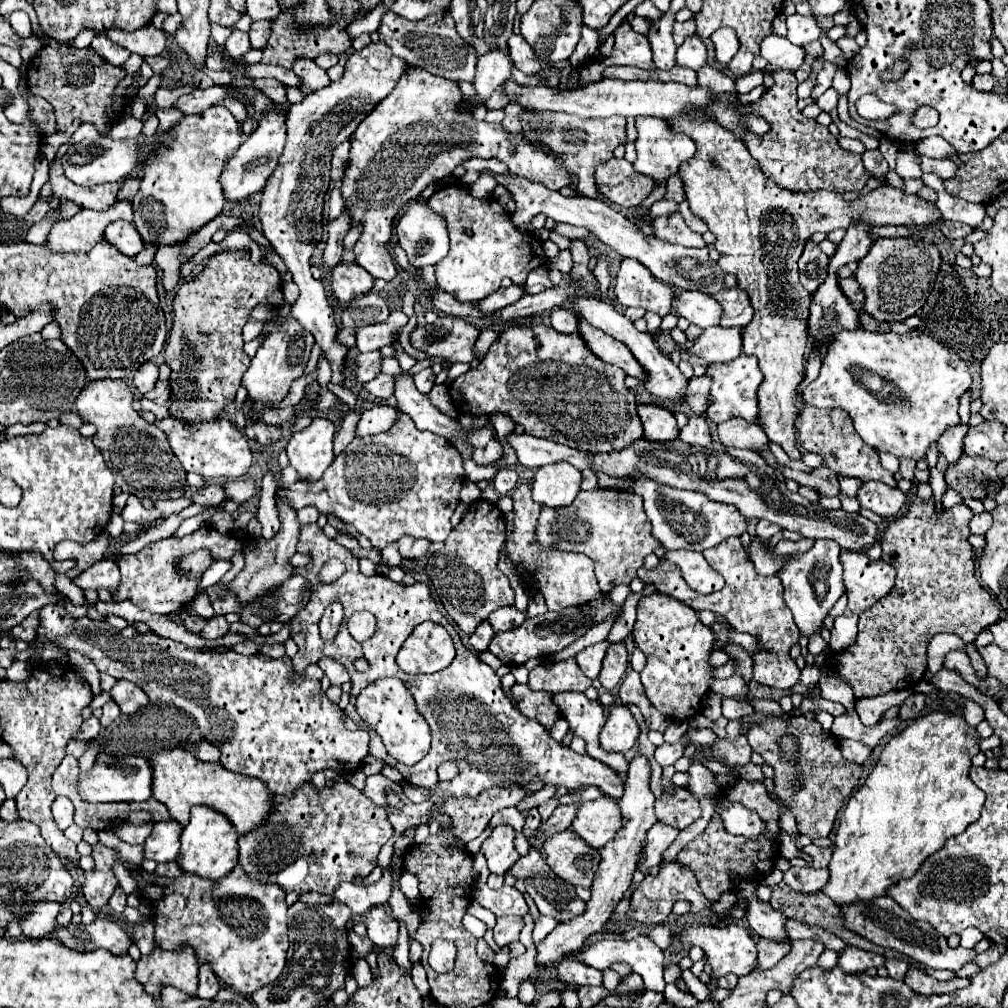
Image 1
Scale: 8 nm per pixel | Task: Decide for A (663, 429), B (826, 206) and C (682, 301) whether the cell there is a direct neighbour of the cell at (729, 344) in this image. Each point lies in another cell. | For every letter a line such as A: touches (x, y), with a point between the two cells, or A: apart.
A: apart
B: touches (741, 339)
C: touches (711, 326)

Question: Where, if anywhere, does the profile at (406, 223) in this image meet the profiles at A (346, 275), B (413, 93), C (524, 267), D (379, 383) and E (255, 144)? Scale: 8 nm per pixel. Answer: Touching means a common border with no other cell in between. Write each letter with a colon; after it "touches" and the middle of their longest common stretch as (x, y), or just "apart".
A: apart
B: touches (400, 213)
C: touches (447, 232)
D: apart
E: apart

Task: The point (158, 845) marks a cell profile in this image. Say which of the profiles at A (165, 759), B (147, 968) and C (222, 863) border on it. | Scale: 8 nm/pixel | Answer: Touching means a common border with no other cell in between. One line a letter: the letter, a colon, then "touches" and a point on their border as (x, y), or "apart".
A: touches (177, 822)
B: apart
C: touches (179, 844)

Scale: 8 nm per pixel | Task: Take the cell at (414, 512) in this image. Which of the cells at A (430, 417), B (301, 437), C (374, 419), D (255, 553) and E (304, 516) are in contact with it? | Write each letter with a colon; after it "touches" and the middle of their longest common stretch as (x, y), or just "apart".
A: touches (432, 432)
B: touches (322, 475)
C: touches (382, 431)
D: touches (287, 503)
E: touches (309, 506)

